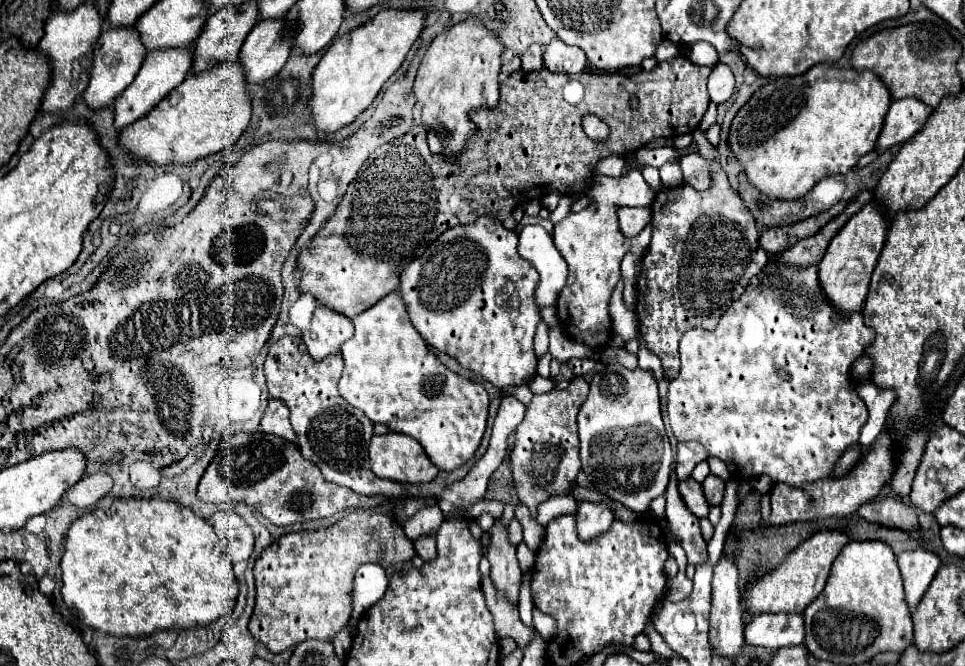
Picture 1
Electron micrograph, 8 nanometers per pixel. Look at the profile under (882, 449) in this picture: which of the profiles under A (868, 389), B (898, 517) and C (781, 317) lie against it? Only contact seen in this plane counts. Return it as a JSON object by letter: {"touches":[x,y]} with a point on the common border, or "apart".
{"A":{"touches":[875,439]},"B":{"touches":[864,504]},"C":{"touches":[803,485]}}

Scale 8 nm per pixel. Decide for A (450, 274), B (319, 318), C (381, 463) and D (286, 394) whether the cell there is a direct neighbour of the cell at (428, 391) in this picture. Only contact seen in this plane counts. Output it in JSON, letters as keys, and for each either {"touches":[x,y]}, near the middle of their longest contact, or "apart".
{"A":{"touches":[411,321]},"B":{"touches":[348,338]},"C":{"touches":[419,444]},"D":{"touches":[345,399]}}

